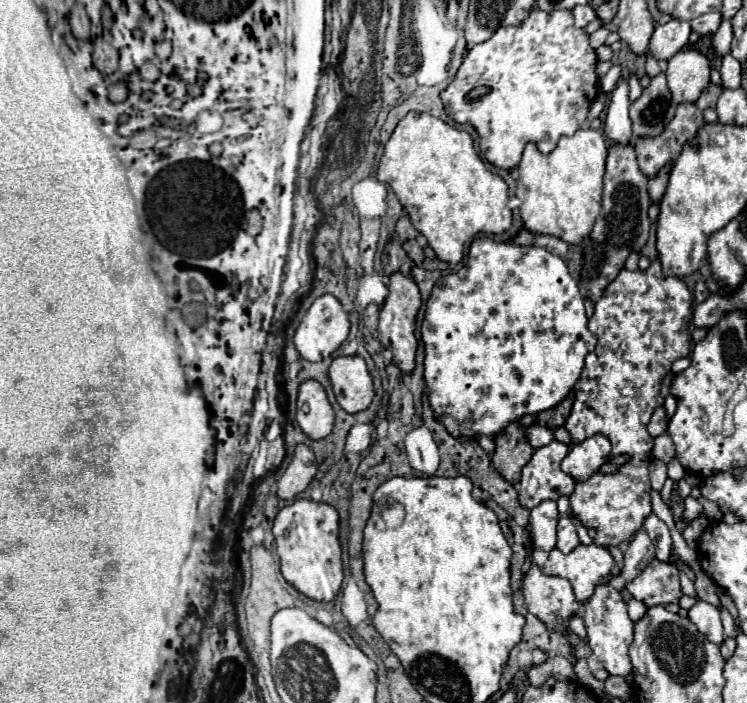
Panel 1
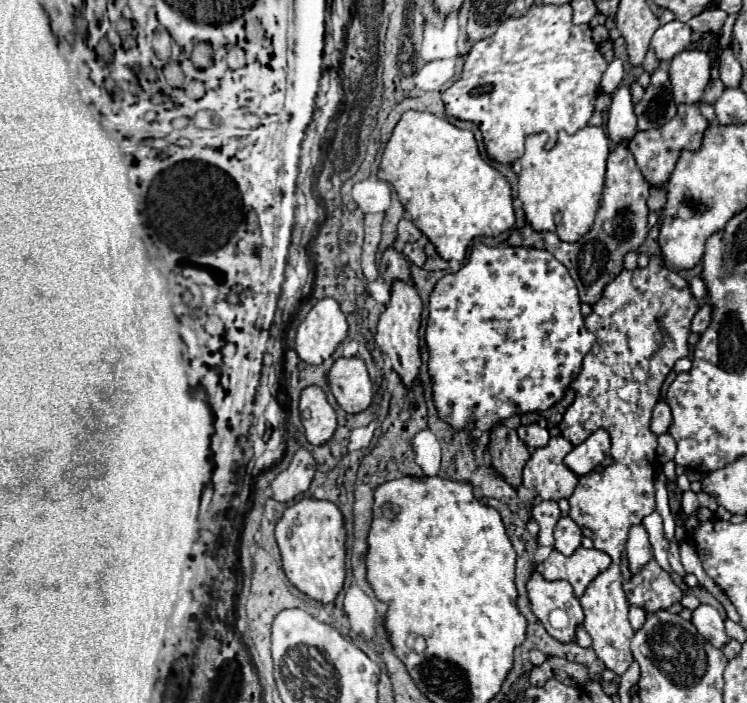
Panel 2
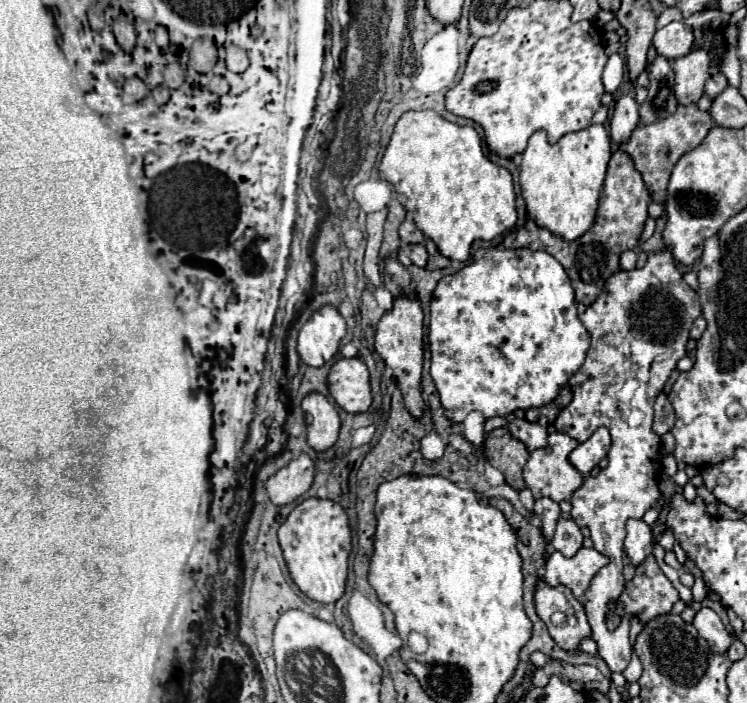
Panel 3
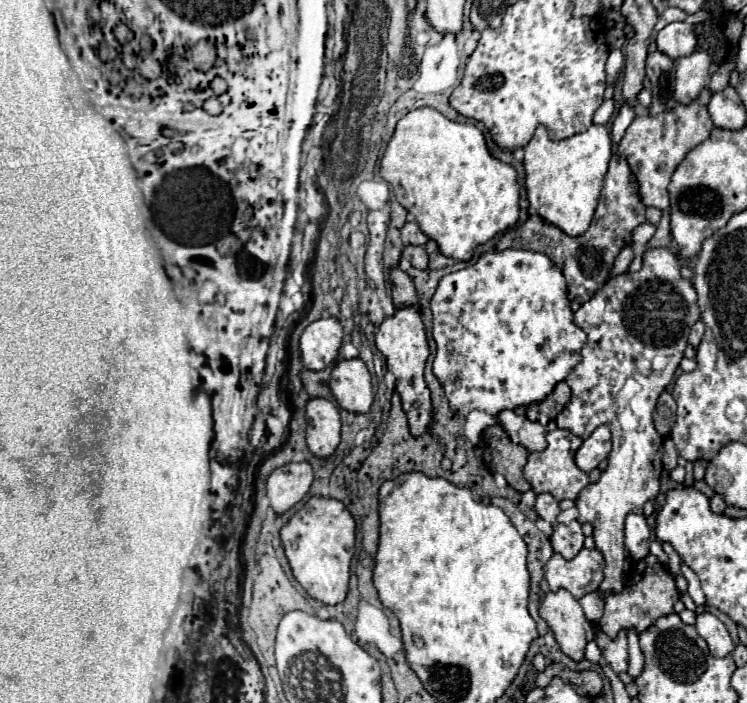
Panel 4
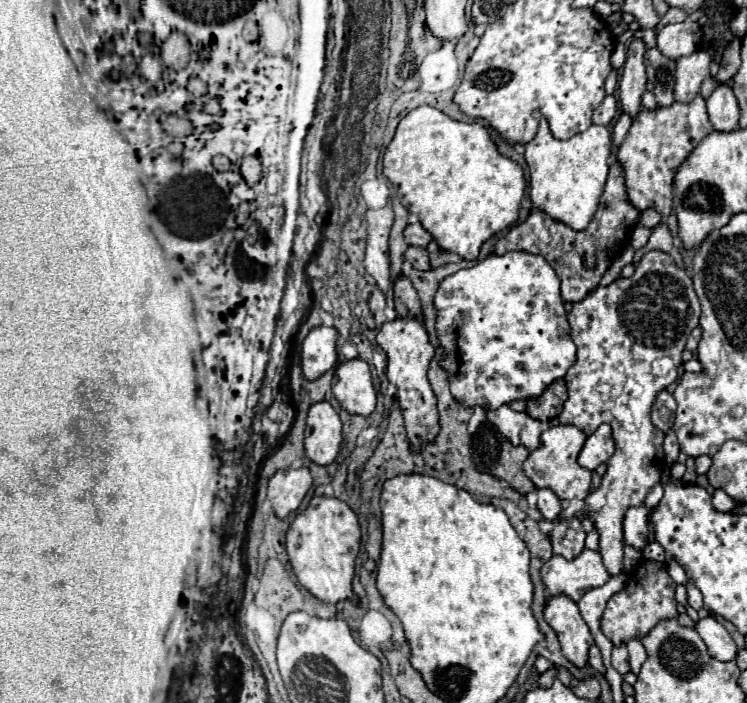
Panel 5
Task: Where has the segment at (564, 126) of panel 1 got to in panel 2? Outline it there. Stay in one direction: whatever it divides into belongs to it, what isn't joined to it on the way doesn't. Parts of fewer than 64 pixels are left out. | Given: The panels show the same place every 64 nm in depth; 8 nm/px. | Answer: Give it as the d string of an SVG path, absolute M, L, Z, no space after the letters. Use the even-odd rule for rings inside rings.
M534 4L524 16L504 20L490 38L484 38L472 46L466 56L462 76L442 92L442 100L448 116L474 122L480 128L482 144L492 160L496 160L498 164L514 164L524 152L526 136L544 132L548 134L546 148L552 148L562 130L572 134L588 126L594 102L600 94L600 78L606 66L608 64L604 56L592 42L590 26L576 26L572 22L570 4Z

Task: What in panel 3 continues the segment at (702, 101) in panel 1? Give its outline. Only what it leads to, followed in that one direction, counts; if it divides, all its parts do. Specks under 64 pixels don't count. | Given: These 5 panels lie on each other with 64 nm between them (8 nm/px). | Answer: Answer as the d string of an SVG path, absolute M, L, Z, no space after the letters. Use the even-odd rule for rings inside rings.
M716 74L716 76L712 76L712 78L708 80L708 84L706 84L706 96L708 96L710 100L714 100L726 86L728 86L728 82L726 82L724 74Z

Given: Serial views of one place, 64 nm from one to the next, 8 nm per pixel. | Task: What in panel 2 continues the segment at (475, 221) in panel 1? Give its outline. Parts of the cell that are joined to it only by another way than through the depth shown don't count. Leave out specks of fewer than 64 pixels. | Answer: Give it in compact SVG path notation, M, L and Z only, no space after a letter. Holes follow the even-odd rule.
M406 112L396 124L378 168L378 178L390 182L398 194L402 206L410 212L412 222L420 232L434 244L436 252L444 260L464 262L466 250L476 236L498 236L514 226L512 190L510 182L482 160L478 144L470 130L460 130L448 120L438 118L430 112Z

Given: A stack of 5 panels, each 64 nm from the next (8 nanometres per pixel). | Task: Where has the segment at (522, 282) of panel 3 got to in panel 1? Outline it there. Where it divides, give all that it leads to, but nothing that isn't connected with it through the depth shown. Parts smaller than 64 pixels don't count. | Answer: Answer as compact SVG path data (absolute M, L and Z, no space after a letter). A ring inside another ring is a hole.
M476 238L470 244L464 268L460 268L454 274L442 276L436 282L436 288L432 288L432 294L426 302L426 316L424 316L420 330L422 330L422 342L424 342L424 382L426 382L426 388L430 390L428 402L434 410L434 418L440 424L444 424L446 430L454 438L464 436L470 440L474 440L480 434L494 438L496 432L504 432L504 428L510 422L522 418L524 414L542 412L542 410L556 406L558 402L562 402L568 396L568 392L574 388L576 380L580 378L586 354L590 354L598 342L596 336L588 330L584 298L580 296L578 284L576 284L576 280L572 280L568 266L564 264L564 260L560 260L560 256L556 256L544 248L538 248L538 246L516 246L512 242L494 242L490 238Z

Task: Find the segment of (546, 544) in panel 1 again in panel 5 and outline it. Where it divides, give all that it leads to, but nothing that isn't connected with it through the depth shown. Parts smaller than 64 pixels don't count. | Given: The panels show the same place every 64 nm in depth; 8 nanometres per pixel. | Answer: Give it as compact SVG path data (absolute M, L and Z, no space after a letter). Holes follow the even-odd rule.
M548 488L538 490L538 510L542 512L542 516L546 520L556 520L560 514L560 500L556 498L556 494Z

